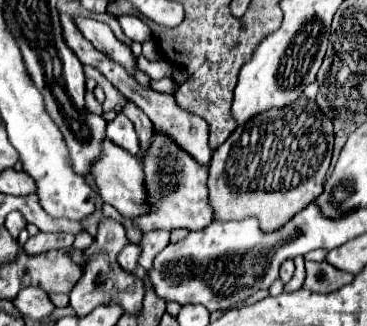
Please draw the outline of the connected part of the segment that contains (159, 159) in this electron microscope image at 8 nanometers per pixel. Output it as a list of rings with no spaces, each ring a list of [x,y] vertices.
[[[155,133],[155,143],[147,153],[141,155],[141,161],[145,167],[147,203],[151,207],[151,213],[135,219],[135,225],[141,231],[151,229],[197,231],[213,221],[213,211],[203,211],[203,191],[207,191],[207,167],[201,167],[185,151],[179,151],[179,147],[161,133]]]

